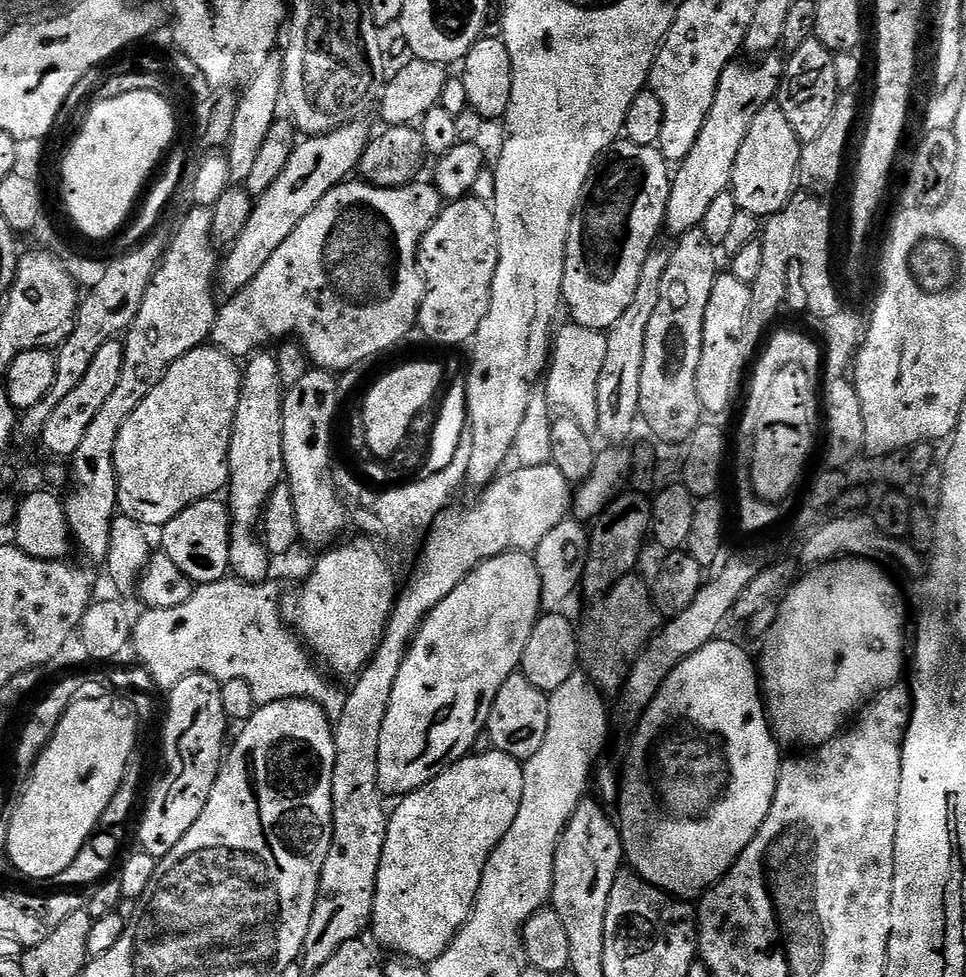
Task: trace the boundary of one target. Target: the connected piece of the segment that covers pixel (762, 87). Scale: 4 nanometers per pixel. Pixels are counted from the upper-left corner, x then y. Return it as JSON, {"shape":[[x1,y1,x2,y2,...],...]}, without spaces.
{"shape":[[779,55,765,56,759,62,733,62,722,74,718,82,718,90,714,94,714,106,710,106,710,114,706,118,706,126,702,126,702,134,698,134,698,142,694,142,694,150,679,161,677,170,672,176,672,189,664,215,664,228,679,238,690,230,701,227,706,218,706,210,714,203,718,194,729,191,732,187,732,167,738,158,738,150,742,150,742,142,746,142,746,134,754,122,754,118,777,95,781,77,786,67]]}

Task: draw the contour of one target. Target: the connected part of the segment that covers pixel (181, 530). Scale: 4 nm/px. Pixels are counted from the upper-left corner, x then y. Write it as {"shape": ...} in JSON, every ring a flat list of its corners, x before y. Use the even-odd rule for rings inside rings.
{"shape":[[223,499,199,500,182,514,170,518,159,529,159,547,173,560,174,566,191,578,193,585,209,584,225,579,230,572,230,538,232,518]]}

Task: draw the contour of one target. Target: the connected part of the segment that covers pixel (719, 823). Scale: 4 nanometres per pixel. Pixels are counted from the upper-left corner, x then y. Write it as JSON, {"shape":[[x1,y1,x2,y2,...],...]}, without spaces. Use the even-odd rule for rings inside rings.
{"shape":[[717,638,710,641,706,646,702,646,702,650,698,650,694,654,690,654,690,658,686,658,676,669,670,674,670,678,666,678,666,682,662,686,662,690,658,690,658,694,654,698,654,702,650,702,650,706,646,710,644,717,640,719,639,724,636,725,636,732,632,735,632,743,628,750,628,759,624,765,622,773,622,787,620,790,620,799,618,801,618,809,620,808,620,820,618,816,618,827,621,837,624,842,624,854,627,863,634,869,636,875,642,877,647,884,653,884,654,887,661,889,673,897,676,898,692,898,697,894,703,893,705,890,712,887,713,884,724,879,724,875,727,874,729,868,735,864,736,860,746,850,746,846,754,837,758,834,758,830,762,826,762,822,766,822,766,814,770,814,770,806,774,802,774,794,776,793,776,787,778,786,778,778,780,777,780,765,782,763,782,755,780,756,781,745,778,743,778,737,772,730,772,725,768,718,768,710,766,707,765,697,762,695,762,676,758,671,758,664,748,657,748,652,744,648,739,648,736,644,731,644,730,641,724,640,725,638]]}

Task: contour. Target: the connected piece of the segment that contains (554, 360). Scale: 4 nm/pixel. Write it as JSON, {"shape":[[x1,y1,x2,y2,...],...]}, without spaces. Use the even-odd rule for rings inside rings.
{"shape":[[568,322,561,332,559,329,550,344,550,363,546,369,548,402,553,409,574,418,574,422,590,434,595,433,598,426,598,378,605,358,605,333,575,322]]}

